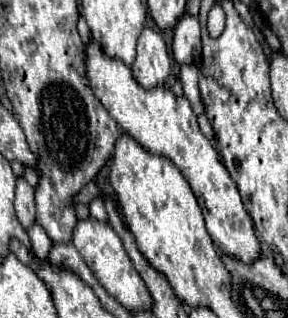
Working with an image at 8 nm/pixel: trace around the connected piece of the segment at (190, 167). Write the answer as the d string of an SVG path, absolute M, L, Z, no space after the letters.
M95 41L85 47L85 53L87 77L93 93L109 111L109 115L117 121L123 133L133 137L151 155L167 157L179 167L203 209L207 231L219 249L243 263L255 263L261 255L261 241L255 235L253 221L243 207L237 183L231 179L219 151L199 131L197 117L193 115L189 101L185 97L175 97L173 91L165 87L157 87L157 91L143 89L133 79L131 69L119 59L109 59Z

